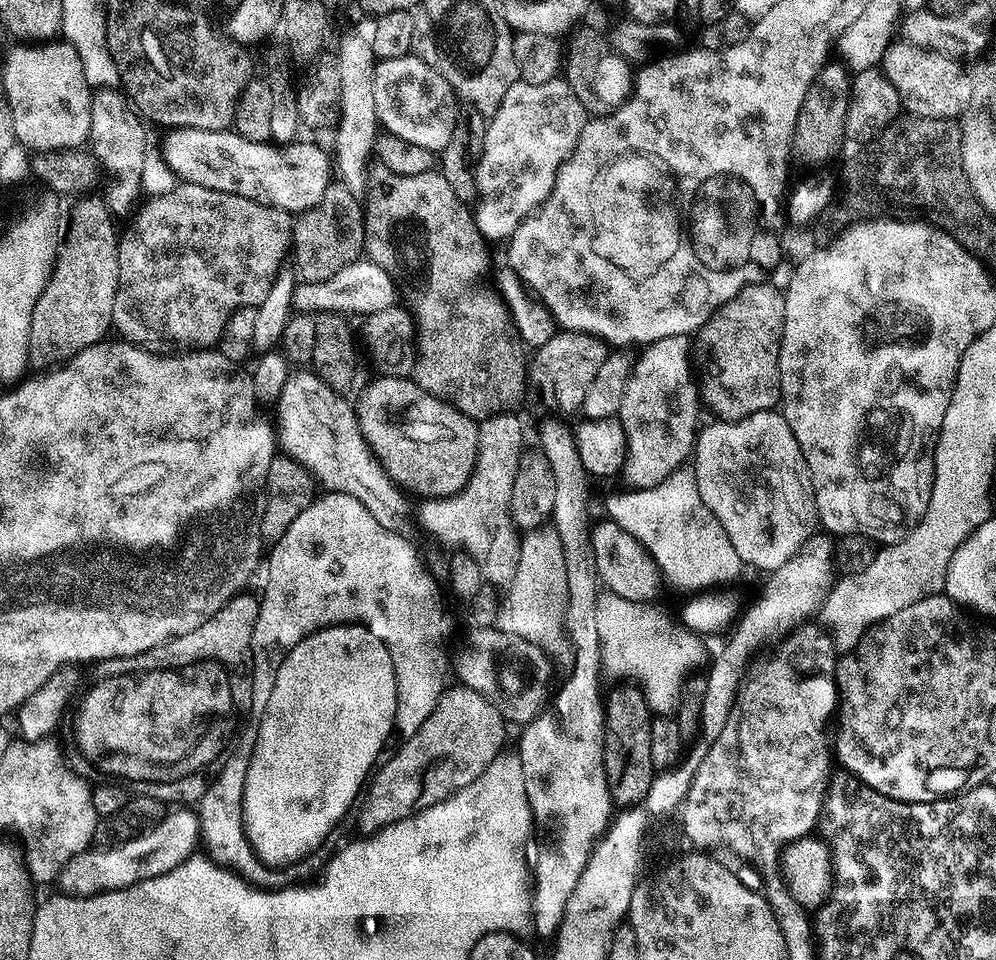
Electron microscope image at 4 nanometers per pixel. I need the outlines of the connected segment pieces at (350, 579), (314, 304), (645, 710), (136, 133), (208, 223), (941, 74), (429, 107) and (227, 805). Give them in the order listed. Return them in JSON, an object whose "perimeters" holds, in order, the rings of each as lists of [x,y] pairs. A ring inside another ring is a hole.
{"perimeters":[[[[325,491],[320,495],[310,501],[306,510],[302,510],[302,514],[298,514],[298,518],[294,518],[294,522],[290,522],[290,530],[286,530],[286,534],[282,534],[282,538],[277,544],[271,545],[269,552],[272,553],[269,556],[267,553],[266,556],[268,585],[264,588],[264,596],[259,597],[258,622],[254,622],[254,638],[252,639],[252,706],[256,710],[263,710],[266,702],[270,702],[270,690],[274,690],[274,678],[278,674],[286,654],[295,644],[302,642],[302,638],[306,638],[310,633],[316,632],[320,628],[331,628],[333,624],[341,622],[362,624],[362,618],[359,618],[360,608],[376,608],[376,592],[384,592],[384,584],[400,584],[400,576],[410,576],[410,580],[414,584],[414,590],[410,590],[410,592],[414,592],[414,594],[424,592],[424,596],[428,600],[438,600],[438,590],[432,585],[431,578],[424,573],[415,546],[410,541],[403,540],[400,532],[392,532],[390,529],[382,527],[378,518],[374,518],[374,514],[370,514],[370,510],[366,510],[366,506],[362,506],[362,502],[358,502],[358,498],[350,498],[350,494]]],[[[361,258],[352,264],[342,266],[342,270],[338,270],[338,274],[334,274],[326,282],[297,283],[292,295],[292,306],[296,312],[338,312],[366,318],[371,312],[393,307],[397,303],[396,288],[397,281],[393,280],[386,270],[382,270],[382,266],[378,266],[370,259]]],[[[628,682],[621,683],[619,686],[621,688],[614,689],[609,696],[607,693],[604,705],[604,765],[606,766],[606,782],[610,786],[612,803],[625,809],[639,804],[647,794],[652,782],[654,769],[650,758],[650,732],[654,713],[649,708],[648,699],[639,687]]],[[[108,87],[93,91],[88,135],[90,152],[99,161],[101,169],[107,175],[109,172],[113,176],[113,180],[108,184],[108,196],[106,195],[108,211],[112,214],[128,211],[131,213],[141,199],[146,151],[144,127],[146,127],[145,123],[135,107],[126,99],[123,91]]],[[[177,183],[166,194],[148,198],[139,205],[135,213],[136,221],[119,237],[116,250],[118,262],[118,290],[114,294],[114,310],[111,327],[119,339],[129,344],[139,344],[149,352],[167,353],[169,350],[208,350],[219,345],[220,335],[226,322],[238,308],[255,308],[266,298],[270,286],[276,281],[276,273],[281,271],[284,255],[287,257],[292,243],[293,221],[289,213],[269,204],[259,204],[257,200],[242,198],[238,194],[226,194],[222,190],[210,190],[197,184]]],[[[893,42],[884,51],[882,71],[886,78],[890,78],[894,90],[898,90],[905,113],[951,120],[963,113],[970,91],[969,81],[960,80],[960,68],[956,64],[959,63],[953,57],[943,56],[907,42]]],[[[415,54],[379,61],[372,70],[371,91],[379,127],[387,135],[406,138],[406,142],[415,142],[434,154],[440,154],[455,134],[458,97],[443,71],[422,62]]],[[[245,723],[242,735],[237,739],[236,747],[232,749],[226,766],[217,774],[215,780],[209,784],[202,807],[204,812],[199,813],[200,838],[203,851],[215,864],[221,864],[223,868],[231,868],[239,876],[244,877],[249,884],[254,884],[269,890],[281,887],[277,869],[269,868],[258,858],[258,854],[250,846],[244,829],[242,818],[242,794],[246,790],[246,770],[250,770],[250,758],[254,750],[254,742],[258,734],[258,723]]]]}

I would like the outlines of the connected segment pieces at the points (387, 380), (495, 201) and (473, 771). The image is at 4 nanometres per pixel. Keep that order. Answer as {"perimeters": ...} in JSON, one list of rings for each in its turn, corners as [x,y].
{"perimeters":[[[[380,374],[375,378],[354,407],[364,441],[376,455],[377,462],[396,485],[413,497],[458,494],[466,486],[476,461],[477,421],[462,415],[444,400],[423,392],[416,381],[407,376]]],[[[562,78],[541,84],[517,82],[506,90],[506,98],[487,121],[480,161],[474,164],[478,193],[474,219],[485,241],[507,241],[520,223],[546,202],[558,170],[570,158],[589,119],[582,102],[574,98],[574,90]]],[[[445,687],[430,718],[422,722],[417,733],[401,743],[401,748],[388,761],[385,759],[375,769],[366,788],[368,801],[364,805],[363,803],[359,805],[361,833],[371,834],[378,828],[384,828],[388,824],[413,816],[415,812],[442,802],[447,796],[452,796],[458,790],[470,786],[470,782],[474,782],[478,774],[482,774],[482,770],[486,770],[486,766],[490,766],[490,762],[494,762],[494,758],[501,755],[503,748],[500,747],[504,744],[504,728],[506,729],[505,720],[500,717],[500,712],[489,697],[482,695],[481,692],[475,692],[470,687],[459,687]]]]}

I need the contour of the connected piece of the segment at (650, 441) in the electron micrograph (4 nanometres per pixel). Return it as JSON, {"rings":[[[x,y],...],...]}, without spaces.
{"rings":[[[671,336],[662,338],[647,345],[641,356],[635,357],[632,372],[624,387],[620,399],[618,419],[626,430],[628,456],[624,460],[622,480],[629,489],[652,488],[662,482],[671,472],[685,467],[684,460],[693,455],[694,445],[698,435],[696,420],[702,415],[702,397],[697,373],[694,371],[694,348],[689,337]]]}

